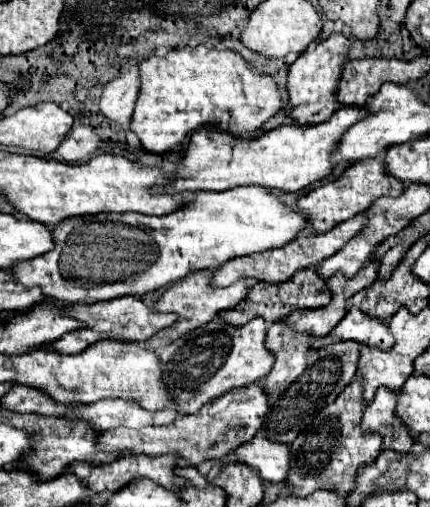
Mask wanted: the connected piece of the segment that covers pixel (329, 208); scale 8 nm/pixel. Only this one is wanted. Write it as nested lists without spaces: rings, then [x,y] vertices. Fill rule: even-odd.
[[[370,157],[370,159],[362,159],[358,163],[352,163],[342,177],[338,177],[336,181],[328,181],[322,187],[316,187],[312,191],[308,191],[306,195],[302,195],[296,203],[298,209],[306,211],[306,215],[310,217],[312,229],[316,233],[328,231],[332,227],[336,227],[338,223],[348,221],[350,217],[368,211],[370,203],[374,203],[378,197],[400,197],[404,193],[404,183],[400,183],[394,175],[390,175],[384,167],[384,161],[380,157]]]

